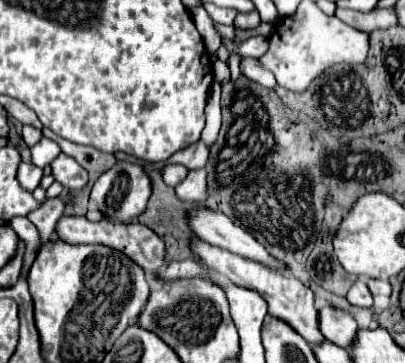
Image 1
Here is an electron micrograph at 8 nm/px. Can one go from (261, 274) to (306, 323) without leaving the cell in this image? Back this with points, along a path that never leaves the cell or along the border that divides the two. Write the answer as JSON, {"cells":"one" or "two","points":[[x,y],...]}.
{"cells":"one","points":[[287,301]]}

